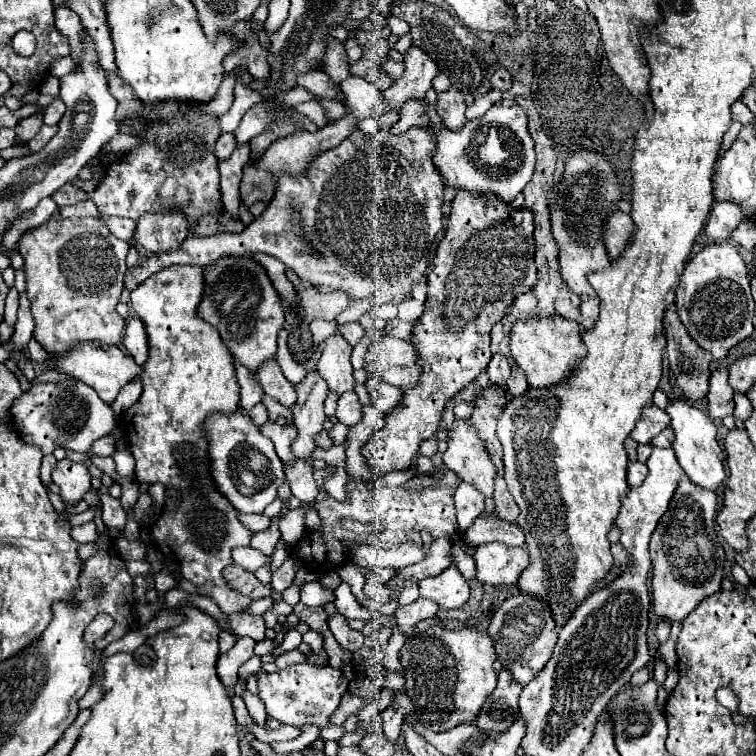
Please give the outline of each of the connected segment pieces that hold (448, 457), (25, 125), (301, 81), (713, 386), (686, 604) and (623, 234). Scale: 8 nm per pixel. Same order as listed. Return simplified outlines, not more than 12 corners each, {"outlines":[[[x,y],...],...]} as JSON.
{"outlines":[[[466,420],[448,434],[444,464],[492,498],[496,466]],[[40,114],[20,122],[16,134],[28,142],[42,128]],[[322,70],[298,74],[298,86],[338,100],[340,88]],[[716,366],[710,376],[708,414],[732,416],[734,390],[728,370]],[[684,474],[650,542],[654,610],[720,590],[716,494]],[[614,210],[602,224],[606,254],[616,260],[626,248],[634,222]]]}

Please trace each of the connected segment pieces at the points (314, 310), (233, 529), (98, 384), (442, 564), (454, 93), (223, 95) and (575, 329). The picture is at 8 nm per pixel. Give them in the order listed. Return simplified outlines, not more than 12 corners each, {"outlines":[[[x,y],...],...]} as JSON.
{"outlines":[[[292,270],[285,274],[300,290],[308,320],[334,320],[348,308],[346,292],[308,288]],[[200,266],[130,294],[150,354],[124,412],[138,482],[182,492],[154,544],[224,614],[252,532],[214,490],[202,424],[238,408]],[[78,344],[48,368],[108,404],[142,374],[118,346]],[[434,540],[422,562],[404,568],[396,578],[402,592],[404,580],[422,580],[452,564],[450,540]],[[450,88],[438,94],[436,112],[450,130],[466,122],[464,96]],[[236,72],[226,74],[216,96],[202,110],[222,116],[232,106]],[[560,314],[516,322],[514,362],[532,388],[570,376],[586,354]]]}

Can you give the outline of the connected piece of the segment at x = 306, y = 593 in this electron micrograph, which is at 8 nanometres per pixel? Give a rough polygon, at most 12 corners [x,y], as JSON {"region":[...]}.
{"region":[[320,582],[304,584],[300,602],[324,606],[336,600]]}

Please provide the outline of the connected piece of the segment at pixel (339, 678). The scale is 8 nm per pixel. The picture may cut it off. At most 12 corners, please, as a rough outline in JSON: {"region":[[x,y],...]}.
{"region":[[310,664],[258,672],[282,724],[328,726],[348,680]]}

